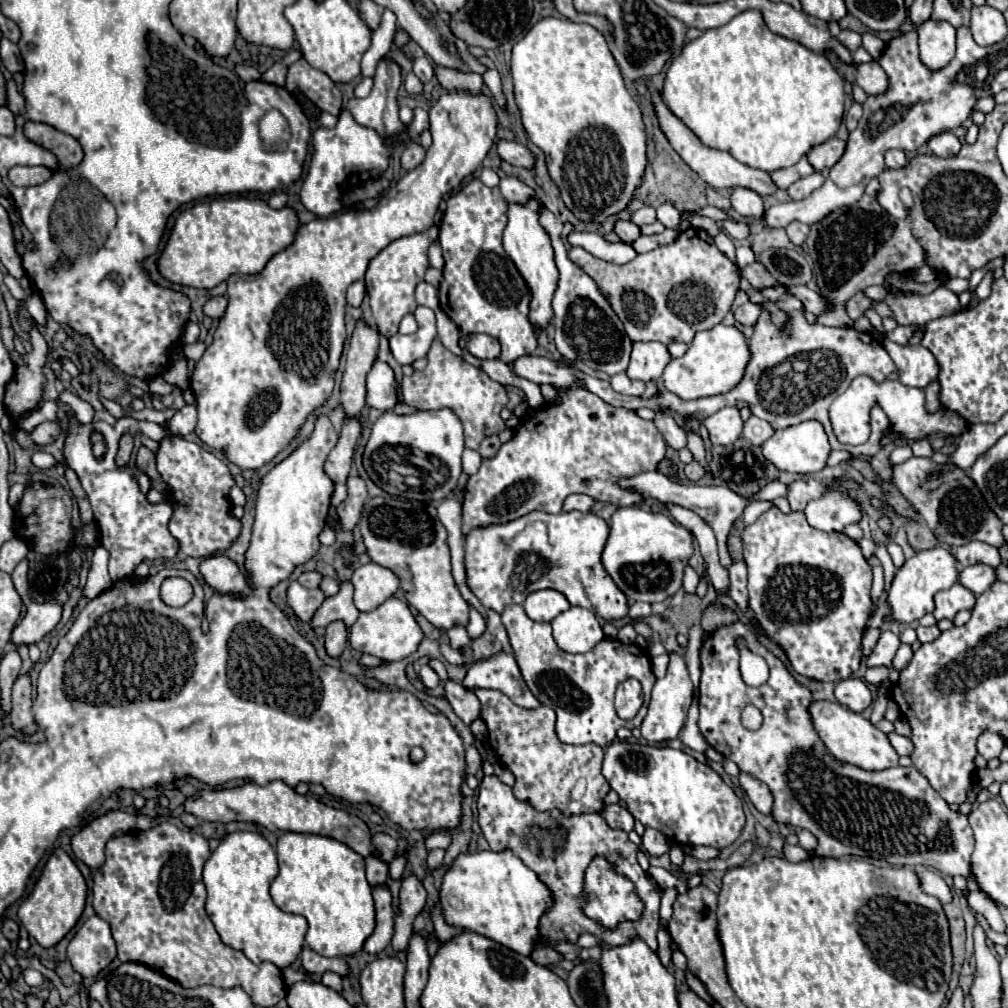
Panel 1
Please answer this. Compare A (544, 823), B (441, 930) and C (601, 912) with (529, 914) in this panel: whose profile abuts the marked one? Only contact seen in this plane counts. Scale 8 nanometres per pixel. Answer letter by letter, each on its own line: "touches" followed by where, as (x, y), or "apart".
A: touches (537, 877)
B: touches (445, 919)
C: apart

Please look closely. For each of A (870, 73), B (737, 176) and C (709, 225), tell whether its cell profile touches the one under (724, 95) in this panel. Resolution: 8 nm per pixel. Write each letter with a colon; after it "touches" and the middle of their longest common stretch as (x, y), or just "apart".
A: touches (835, 67)
B: touches (704, 143)
C: apart

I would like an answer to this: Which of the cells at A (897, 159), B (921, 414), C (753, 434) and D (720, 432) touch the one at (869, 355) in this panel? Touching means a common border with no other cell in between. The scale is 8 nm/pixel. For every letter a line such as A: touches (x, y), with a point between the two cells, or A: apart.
A: apart
B: touches (869, 412)
C: touches (764, 420)
D: touches (720, 409)

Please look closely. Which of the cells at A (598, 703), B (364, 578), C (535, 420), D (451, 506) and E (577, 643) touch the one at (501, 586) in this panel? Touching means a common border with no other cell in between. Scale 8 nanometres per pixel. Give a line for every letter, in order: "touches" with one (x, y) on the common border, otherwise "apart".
A: touches (510, 605)
B: apart
C: touches (512, 520)
D: touches (467, 578)
E: touches (588, 609)

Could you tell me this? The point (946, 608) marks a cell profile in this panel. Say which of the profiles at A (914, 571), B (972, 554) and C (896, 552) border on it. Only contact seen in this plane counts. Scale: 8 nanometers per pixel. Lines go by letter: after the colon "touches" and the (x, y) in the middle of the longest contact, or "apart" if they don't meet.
A: touches (937, 592)
B: apart
C: apart

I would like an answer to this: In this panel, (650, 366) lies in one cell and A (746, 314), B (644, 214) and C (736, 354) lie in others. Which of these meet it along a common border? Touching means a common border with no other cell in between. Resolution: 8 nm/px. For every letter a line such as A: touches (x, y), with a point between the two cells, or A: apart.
A: apart
B: apart
C: touches (664, 369)

